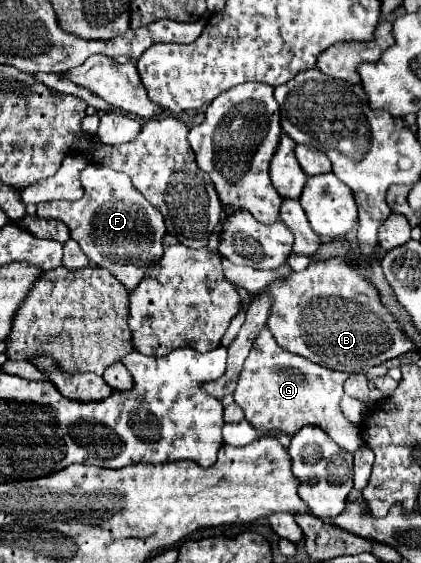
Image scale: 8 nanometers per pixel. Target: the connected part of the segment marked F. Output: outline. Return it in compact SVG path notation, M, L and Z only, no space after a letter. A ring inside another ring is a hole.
M87 165L81 173L81 183L85 195L79 201L41 203L37 207L37 217L63 221L89 261L111 271L131 291L143 279L149 263L157 263L163 255L163 215L145 201L125 173L113 171L111 167Z

